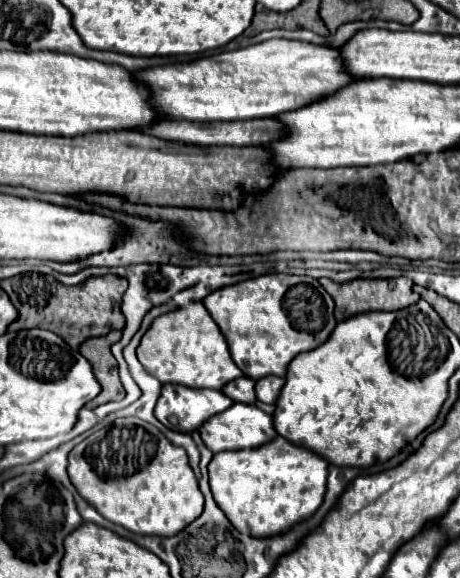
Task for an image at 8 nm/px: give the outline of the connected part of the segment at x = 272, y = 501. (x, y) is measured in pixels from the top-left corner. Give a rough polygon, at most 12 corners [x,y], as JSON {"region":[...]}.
{"region":[[281,437],[217,453],[233,527],[275,537],[323,503],[325,459]]}

